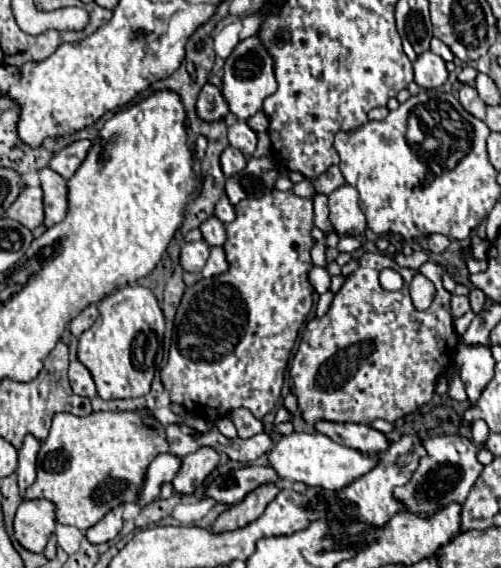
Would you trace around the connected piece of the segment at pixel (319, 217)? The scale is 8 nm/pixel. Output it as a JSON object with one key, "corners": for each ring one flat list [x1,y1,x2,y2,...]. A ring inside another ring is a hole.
{"corners":[[314,195,314,225,324,235,330,235,334,231,330,221,328,221,328,199,326,199,326,195]]}

